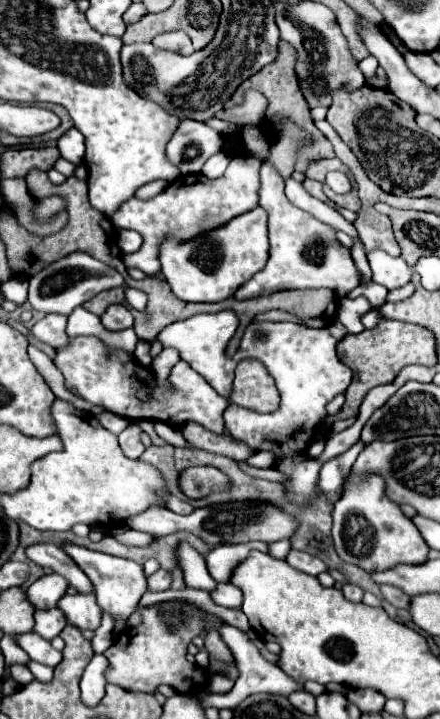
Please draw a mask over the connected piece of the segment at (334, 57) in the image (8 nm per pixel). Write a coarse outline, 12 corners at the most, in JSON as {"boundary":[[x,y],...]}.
{"boundary":[[275,3],[303,93],[331,101],[365,85],[335,13]]}

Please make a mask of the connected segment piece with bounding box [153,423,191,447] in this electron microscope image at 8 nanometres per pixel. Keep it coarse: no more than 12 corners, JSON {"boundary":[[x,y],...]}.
{"boundary":[[153,423],[155,433],[173,447],[191,447],[179,429]]}

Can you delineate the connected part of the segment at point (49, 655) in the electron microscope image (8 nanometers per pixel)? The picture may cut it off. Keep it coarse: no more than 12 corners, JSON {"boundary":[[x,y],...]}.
{"boundary":[[35,631],[15,635],[33,661],[59,665],[61,653]]}

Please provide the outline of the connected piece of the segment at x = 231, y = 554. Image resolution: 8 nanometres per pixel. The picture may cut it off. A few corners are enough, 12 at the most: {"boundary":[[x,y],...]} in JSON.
{"boundary":[[261,541],[219,545],[205,555],[207,569],[217,583],[227,583],[233,567],[251,549],[269,551]]}

